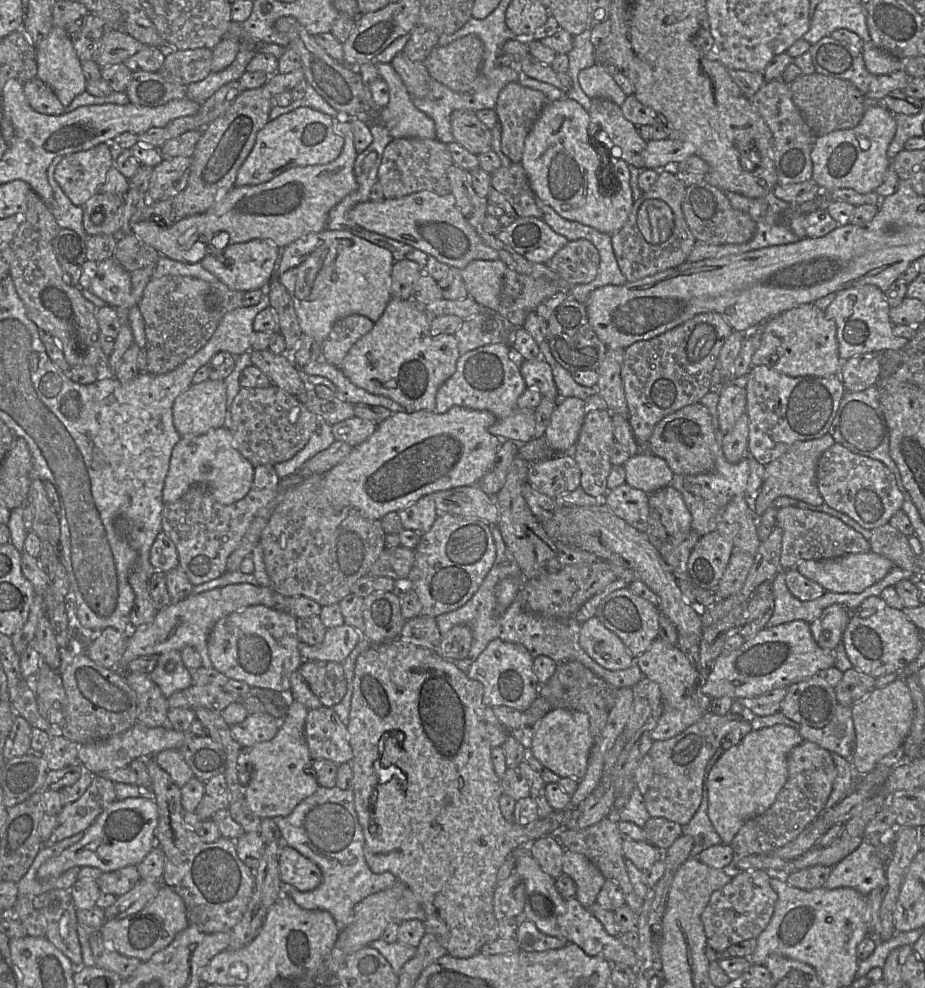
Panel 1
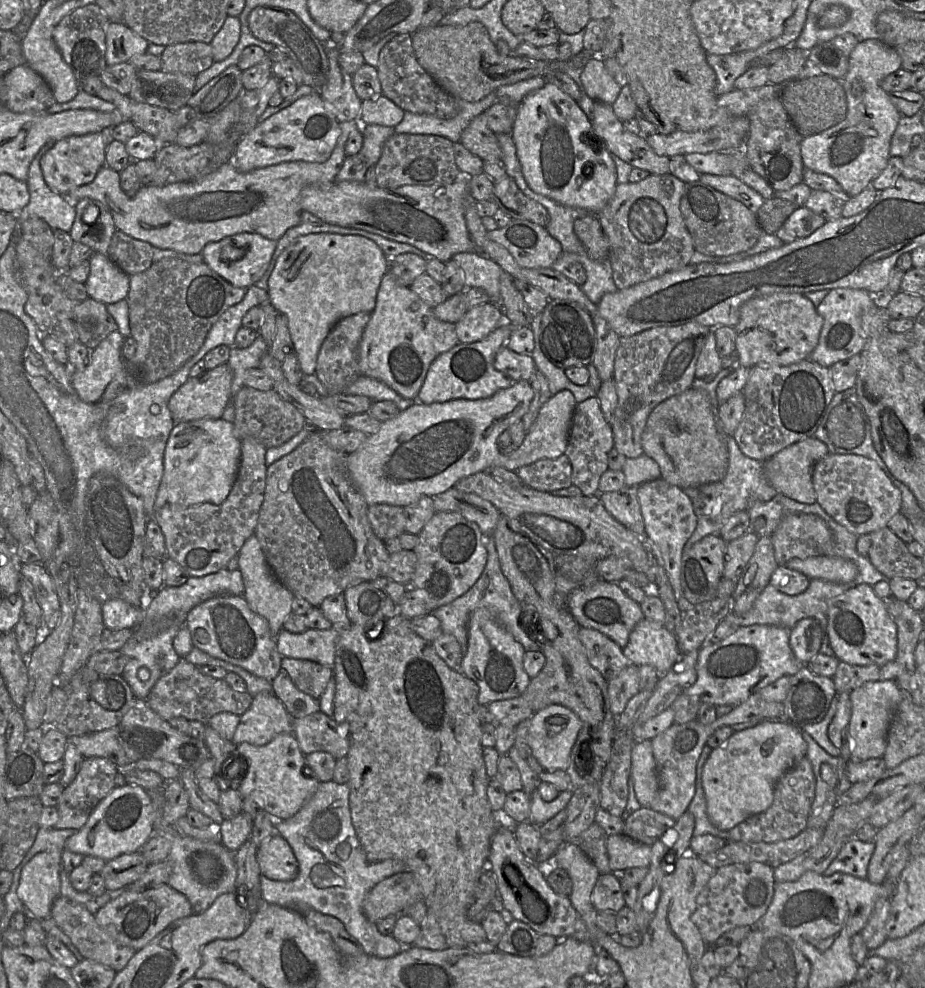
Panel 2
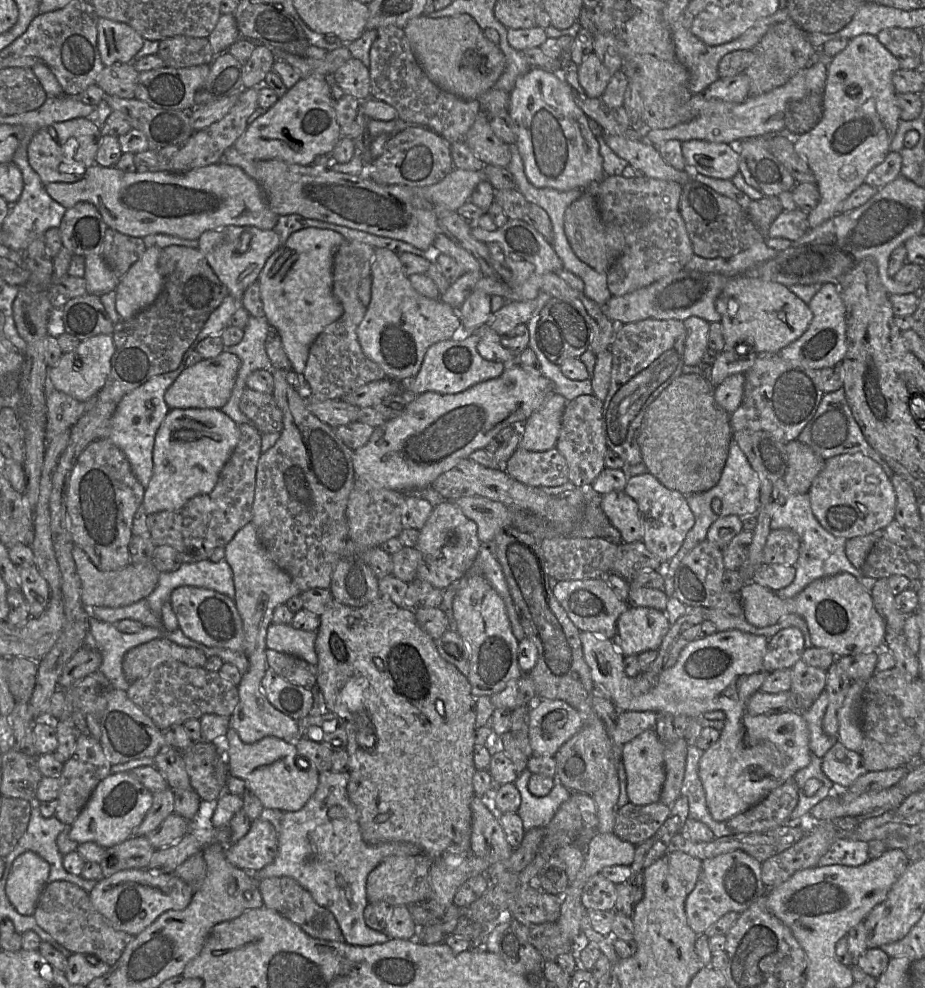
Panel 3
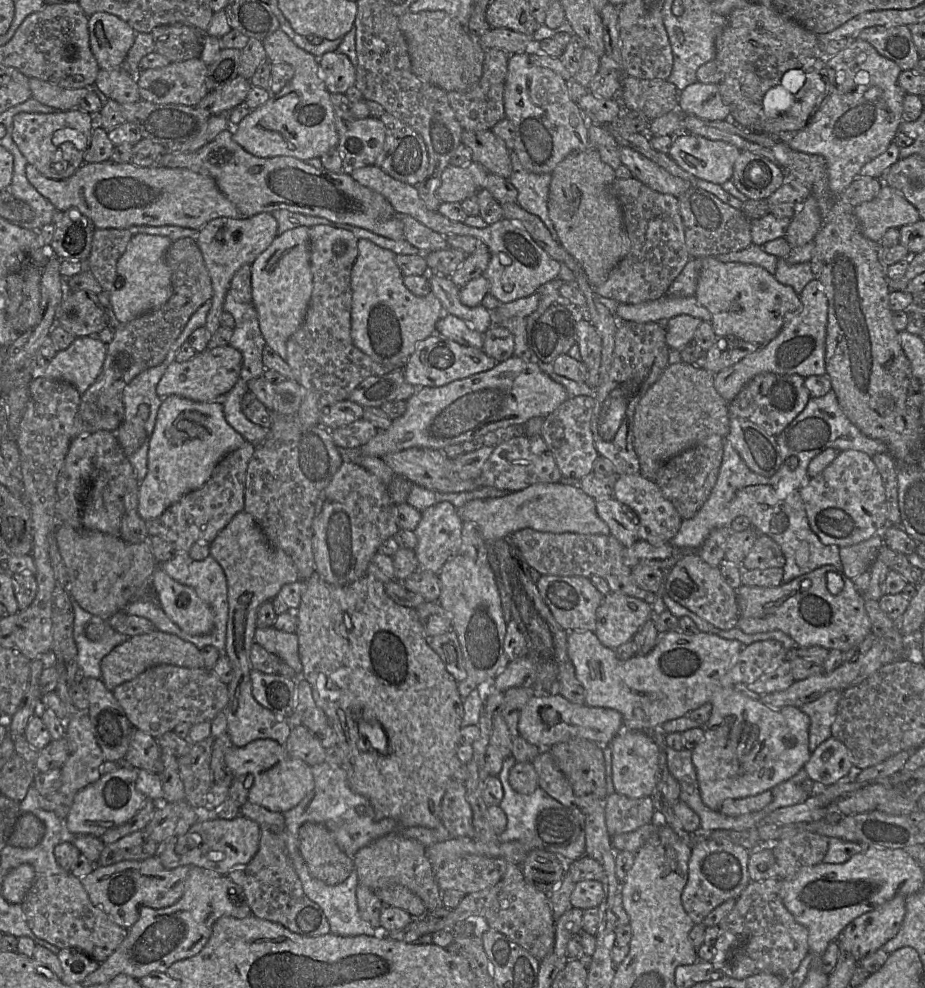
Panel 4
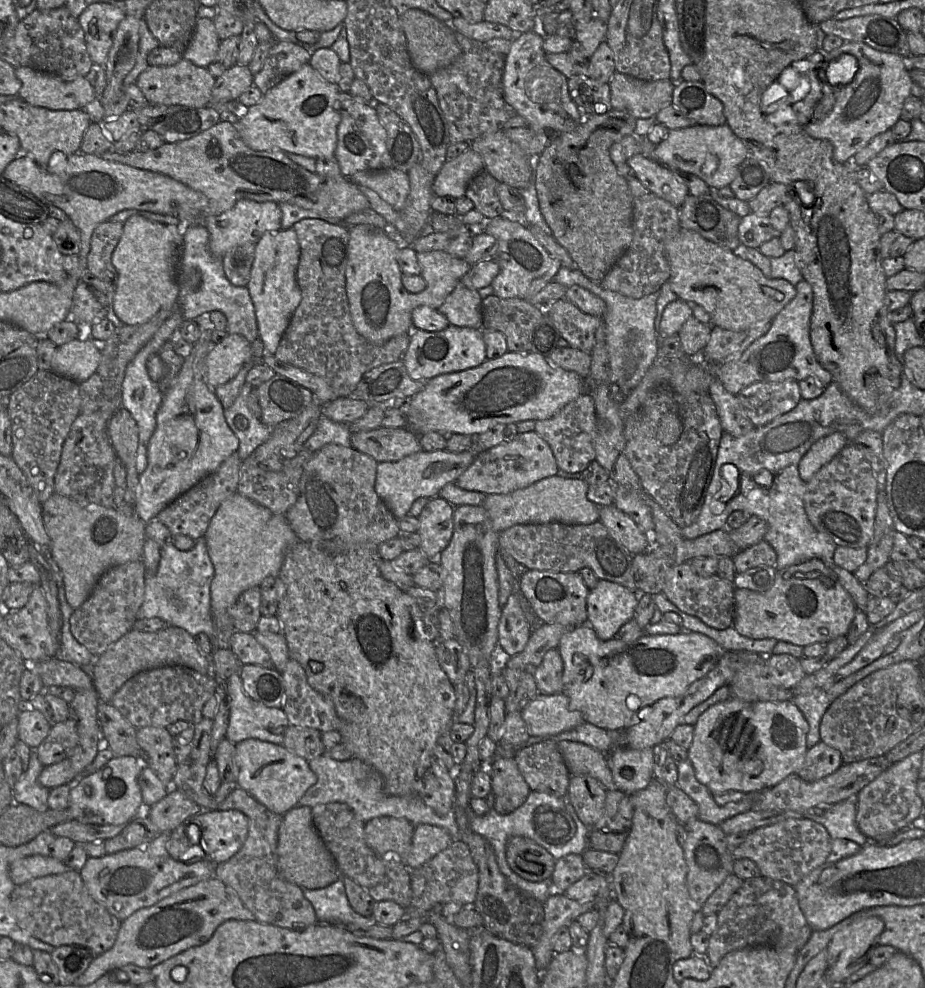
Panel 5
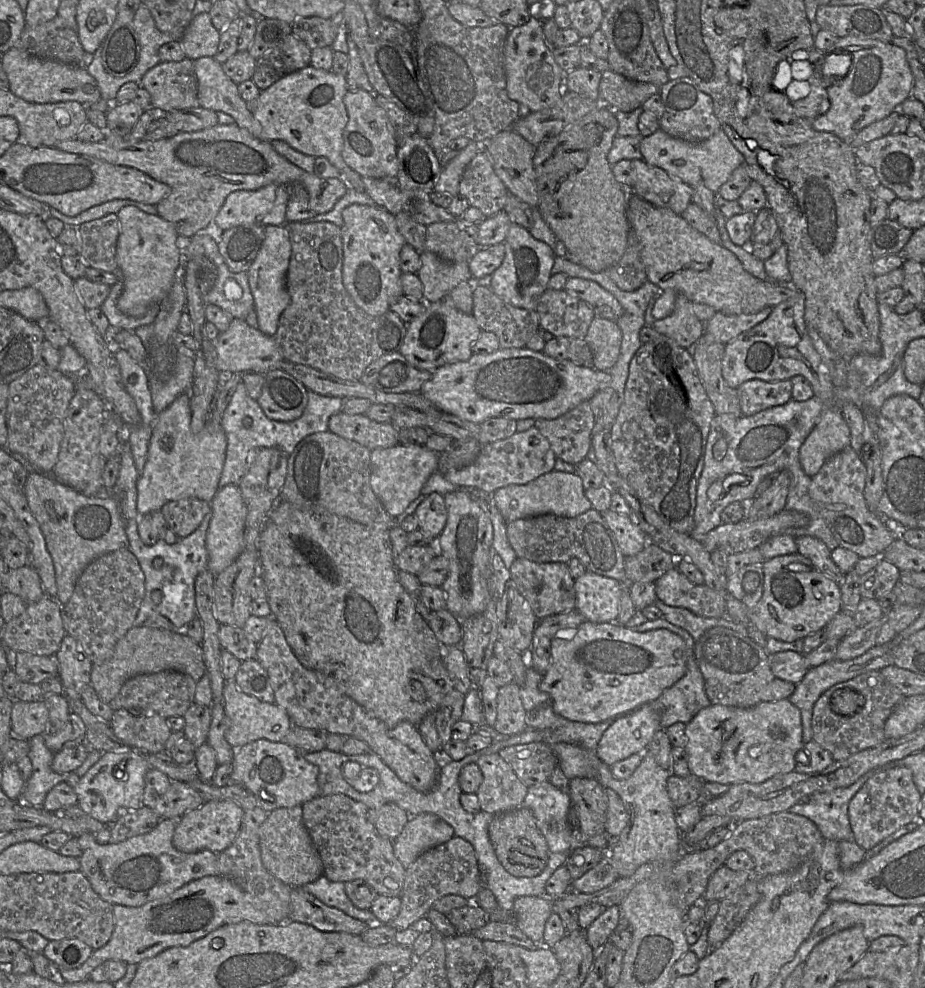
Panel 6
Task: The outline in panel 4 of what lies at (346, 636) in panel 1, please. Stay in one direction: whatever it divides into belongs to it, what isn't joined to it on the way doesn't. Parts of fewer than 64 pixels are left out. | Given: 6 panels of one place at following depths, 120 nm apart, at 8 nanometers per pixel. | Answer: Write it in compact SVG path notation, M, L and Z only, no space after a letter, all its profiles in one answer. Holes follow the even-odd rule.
M273 626L256 628L255 642L268 652L277 655L298 674L302 674L302 663L298 652L298 636L296 633L280 631Z

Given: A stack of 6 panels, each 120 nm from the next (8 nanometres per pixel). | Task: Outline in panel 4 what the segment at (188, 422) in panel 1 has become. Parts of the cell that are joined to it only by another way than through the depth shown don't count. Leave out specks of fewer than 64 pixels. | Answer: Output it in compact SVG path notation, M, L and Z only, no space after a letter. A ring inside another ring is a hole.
M231 345L206 349L196 353L186 362L171 362L159 383L156 392L162 399L176 395L192 401L211 403L222 399L234 387L242 367L242 354Z

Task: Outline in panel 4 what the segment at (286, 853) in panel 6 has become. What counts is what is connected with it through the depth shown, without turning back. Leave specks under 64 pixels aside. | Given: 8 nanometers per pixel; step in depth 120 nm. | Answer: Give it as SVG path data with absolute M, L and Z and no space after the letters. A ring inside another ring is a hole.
M305 822L299 829L299 848L310 875L327 885L344 882L354 869L352 858L340 848L324 824Z

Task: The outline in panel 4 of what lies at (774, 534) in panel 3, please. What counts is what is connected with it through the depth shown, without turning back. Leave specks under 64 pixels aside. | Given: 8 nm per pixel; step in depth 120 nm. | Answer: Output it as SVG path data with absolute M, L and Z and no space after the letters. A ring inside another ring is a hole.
M759 534L740 567L742 570L751 570L782 568L784 565L785 557L780 546L769 536Z

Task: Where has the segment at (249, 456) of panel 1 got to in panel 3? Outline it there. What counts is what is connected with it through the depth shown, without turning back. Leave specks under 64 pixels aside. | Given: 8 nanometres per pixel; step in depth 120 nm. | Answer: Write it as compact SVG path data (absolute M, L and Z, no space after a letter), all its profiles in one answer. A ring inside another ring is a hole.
M246 387L240 399L239 409L261 434L280 433L283 429L283 415L272 394Z

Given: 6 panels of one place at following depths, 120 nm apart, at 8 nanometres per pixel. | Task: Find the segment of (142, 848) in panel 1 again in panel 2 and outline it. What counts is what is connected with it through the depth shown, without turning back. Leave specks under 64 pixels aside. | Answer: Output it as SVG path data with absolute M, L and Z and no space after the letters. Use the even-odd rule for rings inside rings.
M131 784L116 786L95 807L86 824L65 841L64 849L82 856L98 857L104 861L137 852L155 833L153 820L154 809L146 790ZM60 852L38 853L22 868L17 896L25 907L24 914L27 917L27 921L28 919L45 919L50 917L53 902L61 895L60 870Z

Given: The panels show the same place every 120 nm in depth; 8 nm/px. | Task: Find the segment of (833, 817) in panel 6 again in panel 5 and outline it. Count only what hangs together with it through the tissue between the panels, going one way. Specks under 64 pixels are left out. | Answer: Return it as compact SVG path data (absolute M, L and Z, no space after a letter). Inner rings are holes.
M852 795L846 800L829 805L821 815L804 813L803 817L823 825L832 839L848 839L864 846L868 838L857 826L857 802L858 795Z

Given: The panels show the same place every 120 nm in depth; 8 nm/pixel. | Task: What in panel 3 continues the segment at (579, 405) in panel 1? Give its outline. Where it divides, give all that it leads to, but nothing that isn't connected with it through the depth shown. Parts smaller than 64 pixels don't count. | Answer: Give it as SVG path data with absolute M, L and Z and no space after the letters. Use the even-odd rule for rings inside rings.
M552 394L521 425L519 447L529 451L546 451L555 448L567 402L561 394Z

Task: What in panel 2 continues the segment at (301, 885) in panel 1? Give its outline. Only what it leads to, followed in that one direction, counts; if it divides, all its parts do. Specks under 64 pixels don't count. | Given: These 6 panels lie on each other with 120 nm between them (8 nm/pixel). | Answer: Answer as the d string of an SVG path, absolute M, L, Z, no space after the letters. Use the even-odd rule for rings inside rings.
M276 832L261 842L257 849L261 875L276 881L296 878L299 864L289 843Z

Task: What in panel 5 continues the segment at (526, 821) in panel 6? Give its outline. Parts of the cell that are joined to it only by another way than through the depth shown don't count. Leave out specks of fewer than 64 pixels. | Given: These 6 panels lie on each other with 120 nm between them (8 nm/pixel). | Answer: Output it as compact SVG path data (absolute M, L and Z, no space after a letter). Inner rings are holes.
M522 836L508 840L506 859L516 875L531 882L551 878L557 861L545 848Z

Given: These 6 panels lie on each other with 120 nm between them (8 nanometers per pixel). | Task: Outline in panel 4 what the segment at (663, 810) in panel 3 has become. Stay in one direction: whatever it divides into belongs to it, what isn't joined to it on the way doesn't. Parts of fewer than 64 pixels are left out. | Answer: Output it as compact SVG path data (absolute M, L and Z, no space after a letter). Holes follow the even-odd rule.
M615 792L607 795L604 806L607 831L611 837L656 821L651 797L633 799Z

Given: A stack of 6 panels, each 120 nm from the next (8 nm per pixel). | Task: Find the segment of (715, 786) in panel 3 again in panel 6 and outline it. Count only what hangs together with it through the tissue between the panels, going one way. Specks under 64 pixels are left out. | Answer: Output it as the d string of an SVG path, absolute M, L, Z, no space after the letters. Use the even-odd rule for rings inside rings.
M585 621L571 630L562 630L551 640L551 663L540 683L550 696L554 713L570 721L599 723L616 719L656 700L686 673L686 644L682 637L667 630L638 632L617 622ZM788 699L762 702L748 708L710 705L701 709L686 724L687 744L684 750L691 773L702 781L724 785L759 784L776 775L794 771L797 764L796 755L804 747L802 733L800 710Z

